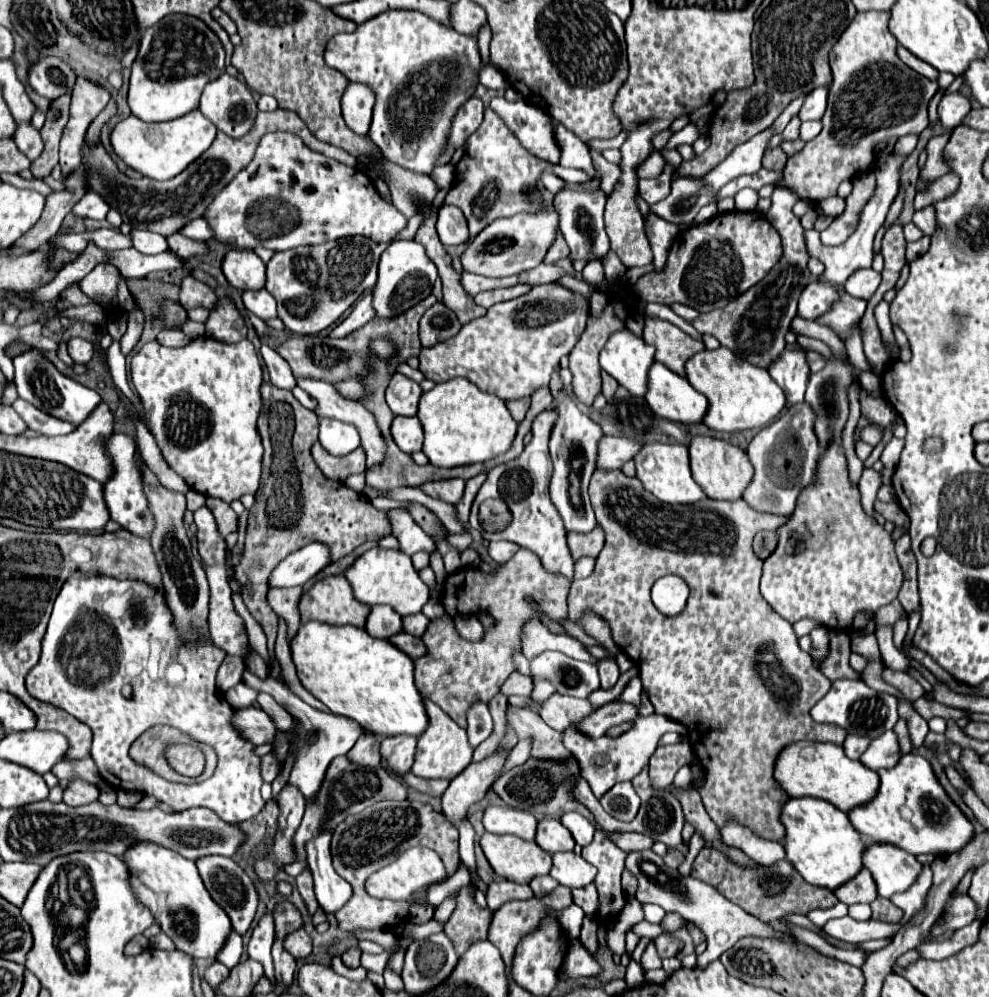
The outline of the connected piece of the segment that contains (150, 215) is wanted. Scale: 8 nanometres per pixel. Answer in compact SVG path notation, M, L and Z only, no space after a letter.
M281 107L271 111L271 113L259 113L257 115L257 125L241 139L229 139L223 133L217 133L215 143L199 157L195 159L195 163L191 163L191 167L187 167L187 171L179 173L175 179L165 181L165 189L161 183L157 181L149 181L149 179L129 179L125 173L119 171L117 163L111 159L111 155L105 151L103 143L95 143L91 145L87 139L83 141L81 147L81 167L87 167L87 191L95 191L97 195L103 195L103 199L109 203L109 207L115 207L117 201L117 211L121 213L125 223L131 223L133 229L149 229L155 231L163 237L177 233L185 223L197 219L203 215L205 207L211 203L211 199L215 197L215 193L219 193L243 167L247 167L247 163L251 163L255 149L259 145L259 139L263 135L267 135L269 131L289 131L295 133L303 139L303 143L307 143L307 147L311 147L313 151L319 151L327 157L333 157L349 167L355 167L355 157L349 155L347 151L321 143L319 139L315 139L315 135L311 135L309 127L291 111L283 111Z

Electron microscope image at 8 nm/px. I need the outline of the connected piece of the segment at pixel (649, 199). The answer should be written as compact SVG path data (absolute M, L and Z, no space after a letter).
M663 175L655 177L655 179L638 180L638 193L649 205L657 203L659 199L665 199L671 191L671 175Z

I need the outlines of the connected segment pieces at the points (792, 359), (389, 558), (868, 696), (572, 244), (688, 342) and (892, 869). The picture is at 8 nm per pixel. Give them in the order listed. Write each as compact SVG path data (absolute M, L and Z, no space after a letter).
M797 347L797 349L785 349L775 363L767 369L769 375L783 387L787 395L787 405L801 403L805 397L807 389L807 379L811 375L809 363L807 363L807 349Z
M375 547L375 549L365 551L345 571L345 577L351 583L357 601L361 601L365 605L391 605L403 617L419 613L431 597L431 591L421 581L417 569L411 563L411 557L407 557L407 555L403 555L401 551L395 551L395 549Z
M839 679L833 681L831 691L811 709L811 717L817 723L835 723L837 727L843 727L851 735L865 735L869 739L879 737L881 733L893 729L893 725L899 719L899 699L895 695L875 691L863 681L849 681Z
M561 191L555 195L555 205L559 207L559 225L563 231L563 237L571 249L571 253L563 259L553 263L568 272L573 272L572 261L576 259L597 259L601 257L601 201L605 201L603 191L585 191L585 193L573 193L573 191Z
M645 317L643 339L657 349L655 359L681 377L685 377L687 359L705 349L703 341L695 341L673 323L653 317Z
M871 845L863 855L863 865L871 871L879 897L907 891L919 877L923 863L893 845Z

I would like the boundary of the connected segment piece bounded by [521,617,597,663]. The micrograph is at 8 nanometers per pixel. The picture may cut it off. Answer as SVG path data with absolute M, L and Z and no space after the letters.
M535 617L527 619L527 623L523 623L523 635L521 635L523 655L527 659L533 659L541 651L547 650L561 651L565 655L581 659L581 661L591 661L591 663L597 661L571 635L553 635L553 633L549 633L549 629L539 619L535 619Z

